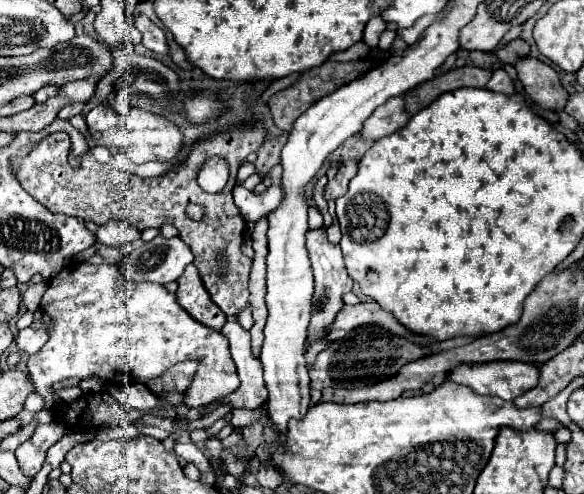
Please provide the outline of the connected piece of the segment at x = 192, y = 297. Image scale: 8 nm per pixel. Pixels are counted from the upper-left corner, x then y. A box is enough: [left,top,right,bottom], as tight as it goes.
[175,263,227,331]

